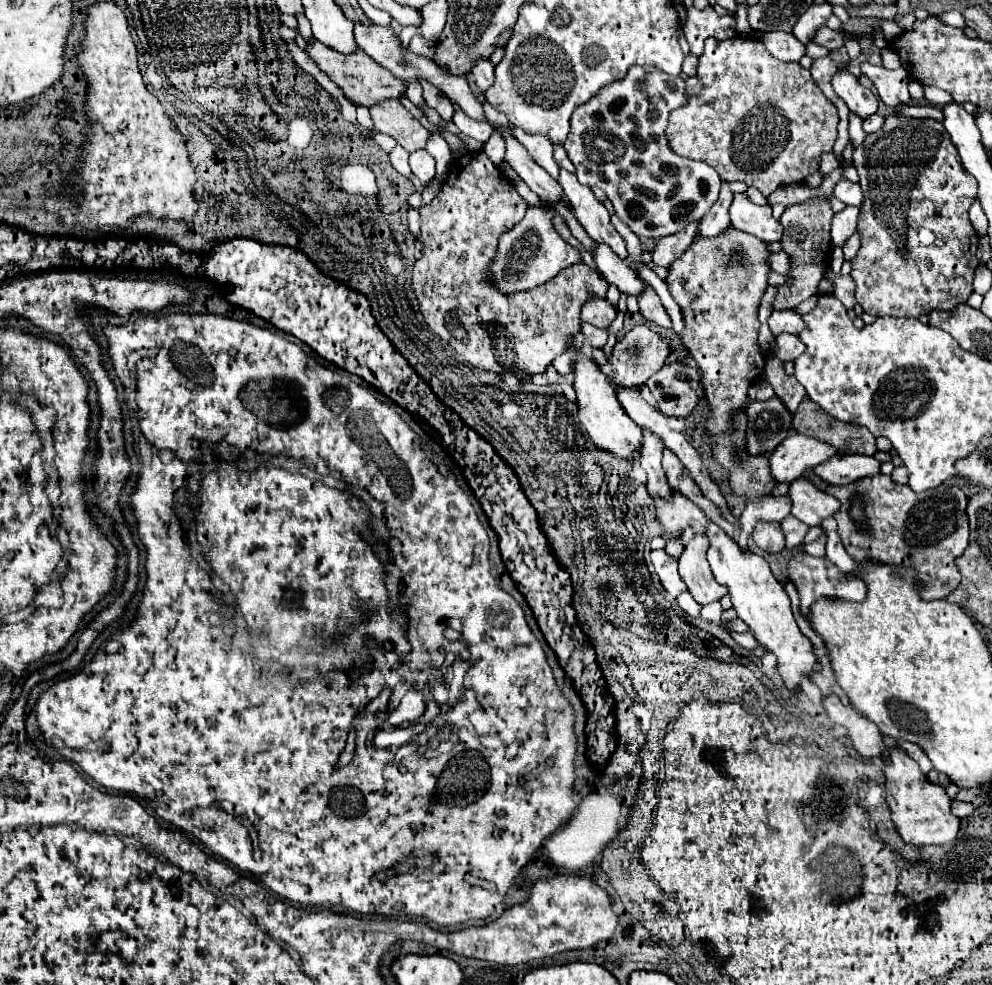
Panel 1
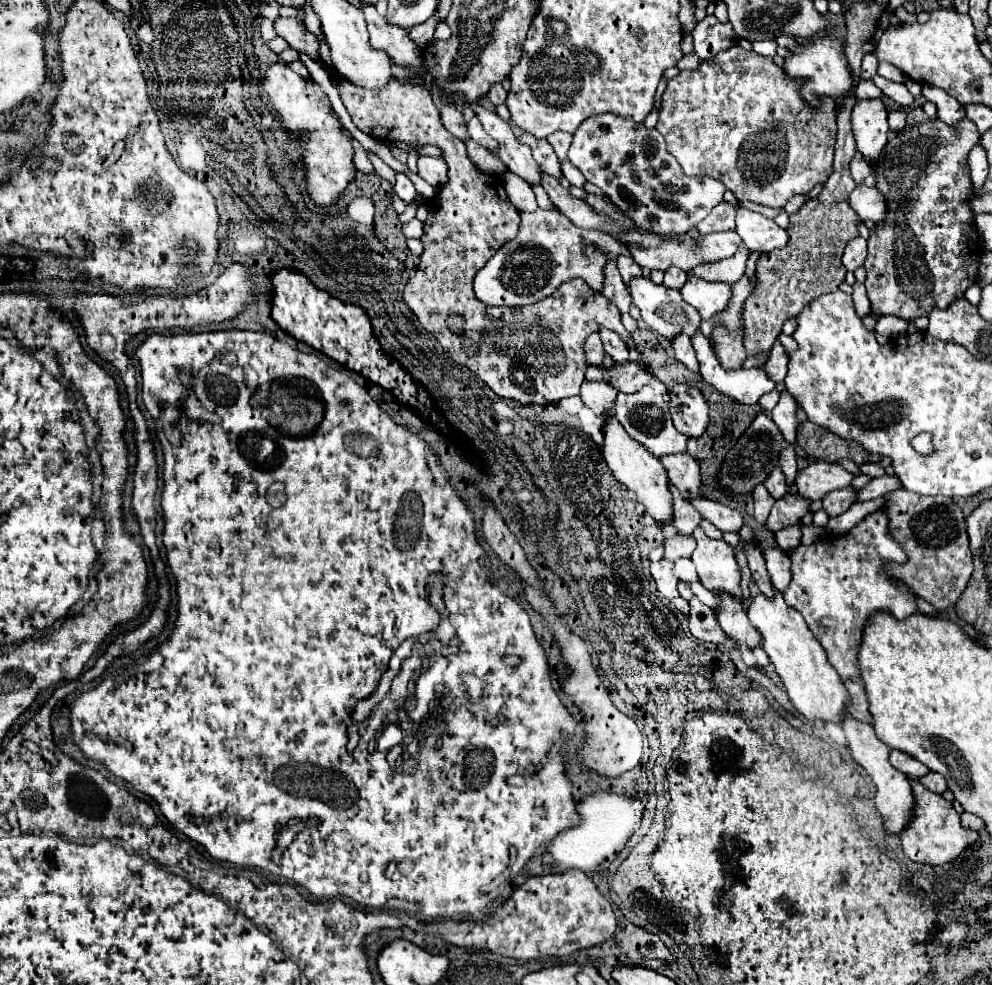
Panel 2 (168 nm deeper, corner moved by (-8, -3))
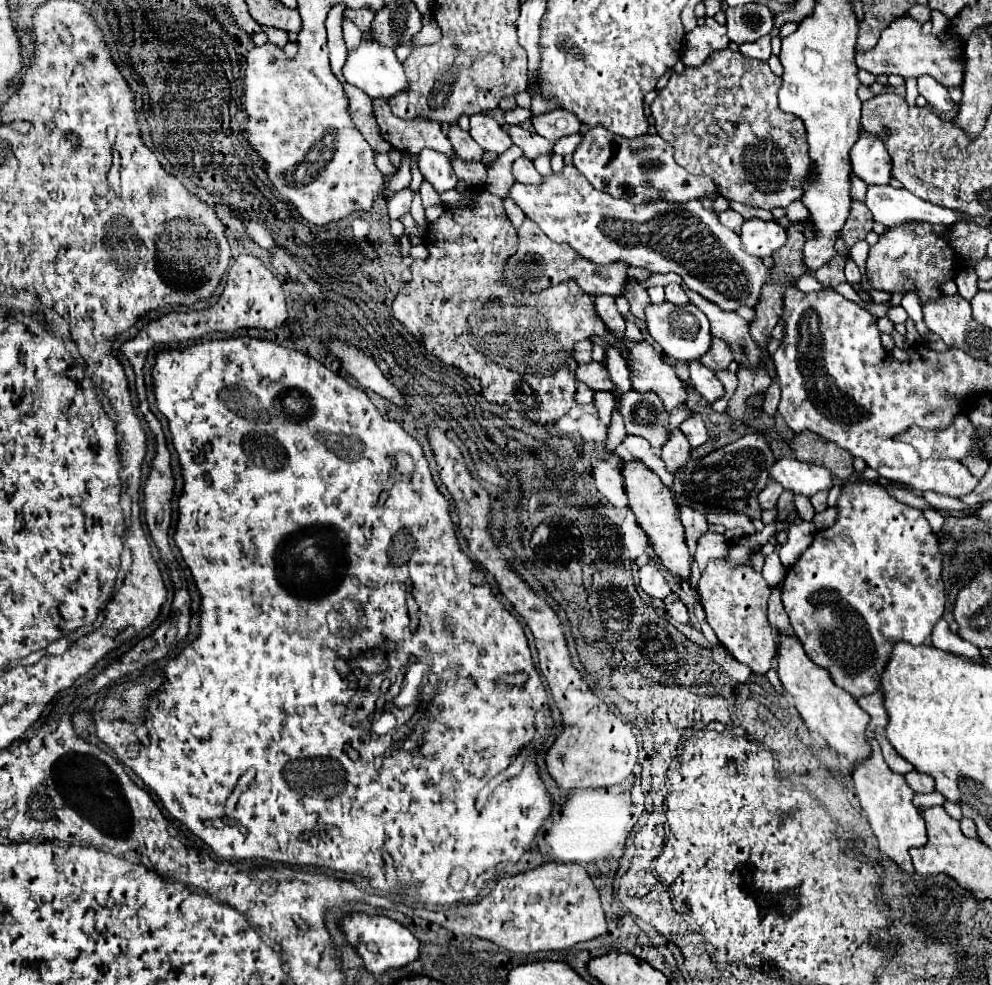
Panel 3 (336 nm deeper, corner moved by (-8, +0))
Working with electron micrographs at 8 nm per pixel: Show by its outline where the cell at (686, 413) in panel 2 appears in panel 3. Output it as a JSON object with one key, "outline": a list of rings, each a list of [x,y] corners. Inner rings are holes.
{"outline":[[[692,414],[692,418],[688,418],[686,422],[682,422],[680,430],[684,432],[684,436],[688,438],[688,442],[690,442],[692,448],[698,448],[698,446],[702,446],[708,440],[706,426],[704,426],[700,414]]]}

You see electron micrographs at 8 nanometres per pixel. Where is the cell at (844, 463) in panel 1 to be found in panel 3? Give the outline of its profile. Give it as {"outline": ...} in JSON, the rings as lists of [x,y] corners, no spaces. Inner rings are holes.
{"outline":[[[780,458],[768,470],[770,478],[778,482],[784,490],[794,494],[816,494],[818,490],[828,490],[832,484],[832,474],[824,466],[814,466],[800,462],[796,458]]]}

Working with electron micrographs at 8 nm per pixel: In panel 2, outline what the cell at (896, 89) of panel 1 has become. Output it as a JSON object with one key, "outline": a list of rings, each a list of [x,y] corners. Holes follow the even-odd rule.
{"outline":[[[874,75],[874,77],[872,77],[872,83],[874,83],[888,99],[892,99],[894,103],[898,103],[902,109],[914,105],[914,97],[910,95],[910,91],[906,89],[904,83],[894,83],[894,81],[884,79],[884,77],[880,77],[880,75]]]}

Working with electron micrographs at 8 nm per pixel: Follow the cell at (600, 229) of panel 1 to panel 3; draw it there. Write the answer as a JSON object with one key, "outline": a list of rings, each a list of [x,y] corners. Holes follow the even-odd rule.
{"outline":[[[630,280],[630,286],[628,286],[628,292],[626,292],[626,300],[630,302],[630,312],[638,318],[638,320],[642,320],[642,322],[646,322],[646,316],[644,316],[644,308],[648,306],[648,294],[646,294],[646,290],[642,288],[642,286],[638,286],[638,282],[636,280]]]}

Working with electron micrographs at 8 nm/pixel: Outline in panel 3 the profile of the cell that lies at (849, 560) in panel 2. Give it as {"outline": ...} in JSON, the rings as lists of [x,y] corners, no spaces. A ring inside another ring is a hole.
{"outline":[[[844,484],[842,492],[838,496],[838,502],[836,502],[836,510],[838,510],[838,518],[836,518],[834,526],[828,528],[828,530],[816,532],[810,548],[798,558],[798,562],[794,566],[788,568],[786,578],[784,578],[782,604],[784,604],[784,610],[790,618],[790,624],[794,626],[796,636],[802,642],[808,658],[814,664],[828,670],[834,684],[840,686],[842,690],[846,690],[854,700],[858,700],[860,696],[866,696],[866,694],[872,694],[872,692],[880,690],[880,678],[882,678],[882,672],[884,672],[884,668],[890,660],[890,654],[892,654],[892,648],[894,648],[896,642],[904,640],[904,642],[910,642],[912,646],[924,644],[930,638],[930,632],[932,632],[934,624],[942,618],[944,604],[946,604],[944,582],[942,582],[942,554],[938,550],[938,538],[934,538],[936,534],[932,532],[932,528],[930,528],[928,520],[924,518],[922,510],[916,510],[916,508],[892,498],[880,484]]]}

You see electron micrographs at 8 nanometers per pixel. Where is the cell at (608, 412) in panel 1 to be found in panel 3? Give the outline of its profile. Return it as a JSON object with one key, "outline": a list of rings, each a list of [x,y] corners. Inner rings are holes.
{"outline":[[[640,462],[624,464],[622,476],[624,476],[630,508],[636,514],[636,520],[642,526],[642,530],[646,532],[650,544],[654,546],[654,552],[656,552],[660,564],[672,576],[678,576],[680,580],[690,584],[692,582],[692,576],[690,576],[692,556],[690,556],[688,546],[684,542],[684,528],[682,528],[682,522],[680,522],[680,512],[678,512],[678,506],[676,506],[670,490],[662,484],[662,480],[650,468],[646,468]]]}

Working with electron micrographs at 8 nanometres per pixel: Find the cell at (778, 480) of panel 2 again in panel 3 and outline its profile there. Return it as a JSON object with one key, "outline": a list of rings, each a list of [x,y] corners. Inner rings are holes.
{"outline":[[[768,482],[768,486],[758,494],[758,506],[760,506],[760,510],[776,508],[776,502],[778,502],[780,494],[782,494],[782,488],[778,486],[778,482]]]}

